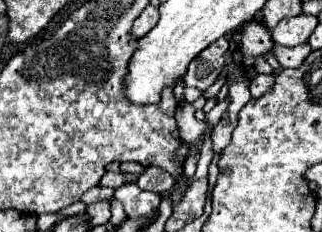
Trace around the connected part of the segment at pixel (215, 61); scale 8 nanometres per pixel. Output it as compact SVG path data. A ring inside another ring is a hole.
M227 38L215 40L211 46L207 46L189 66L187 74L183 76L185 86L195 86L199 90L207 90L217 76L221 74L225 66L225 54L229 50Z

